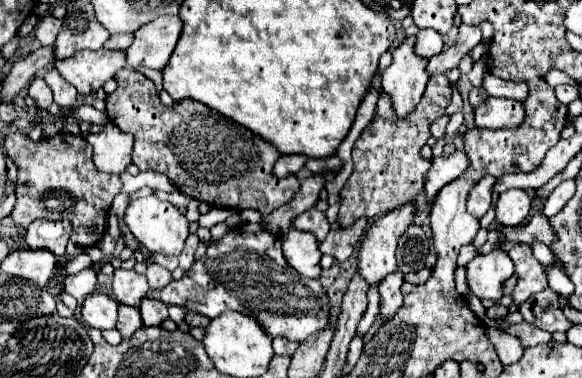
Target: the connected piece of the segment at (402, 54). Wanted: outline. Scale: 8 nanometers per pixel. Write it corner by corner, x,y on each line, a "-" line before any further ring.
408,36
394,50
392,64
384,70
382,88
392,96
394,112
398,116
408,116
416,108
428,82
428,60
416,56
414,42
416,36

